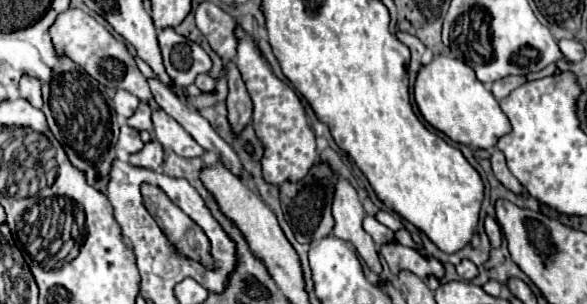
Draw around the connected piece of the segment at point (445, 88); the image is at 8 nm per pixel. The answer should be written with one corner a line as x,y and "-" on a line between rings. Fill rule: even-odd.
435,56
427,66
419,70
415,82
415,102
431,126
459,144
487,150
493,148
501,136
511,132
511,122
499,108
499,102
477,80
475,72
457,58

